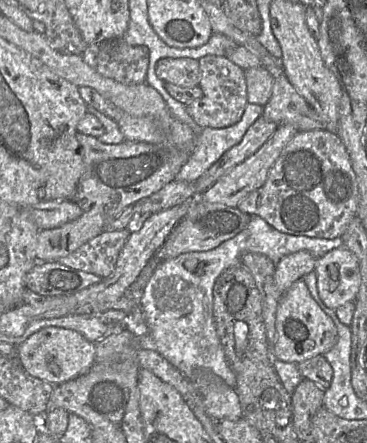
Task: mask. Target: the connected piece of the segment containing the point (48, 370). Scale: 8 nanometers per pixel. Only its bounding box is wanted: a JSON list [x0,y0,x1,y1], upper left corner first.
[17,327,95,386]

